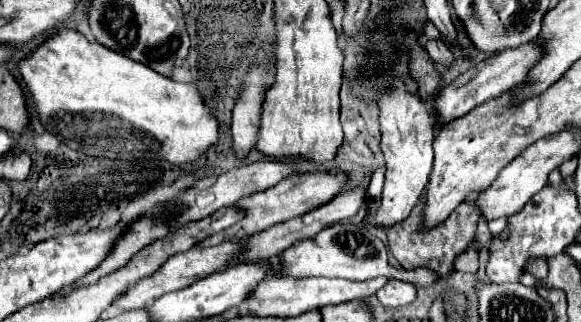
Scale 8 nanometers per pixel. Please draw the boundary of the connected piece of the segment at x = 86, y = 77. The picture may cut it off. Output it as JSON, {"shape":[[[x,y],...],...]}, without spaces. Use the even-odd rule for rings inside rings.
{"shape":[[[59,29],[19,63],[19,73],[33,97],[33,111],[51,135],[127,135],[135,153],[167,159],[173,165],[199,159],[217,141],[217,121],[191,83],[177,83],[153,69],[87,39],[75,29]]]}

